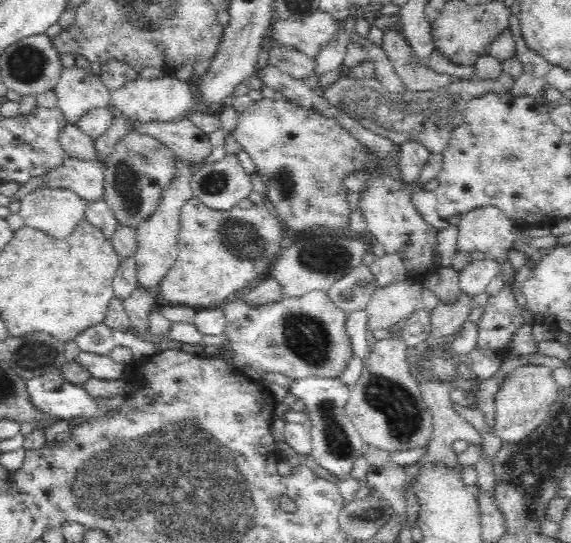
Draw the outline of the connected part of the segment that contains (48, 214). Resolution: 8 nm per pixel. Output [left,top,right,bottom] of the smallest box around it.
[20,189,86,237]

